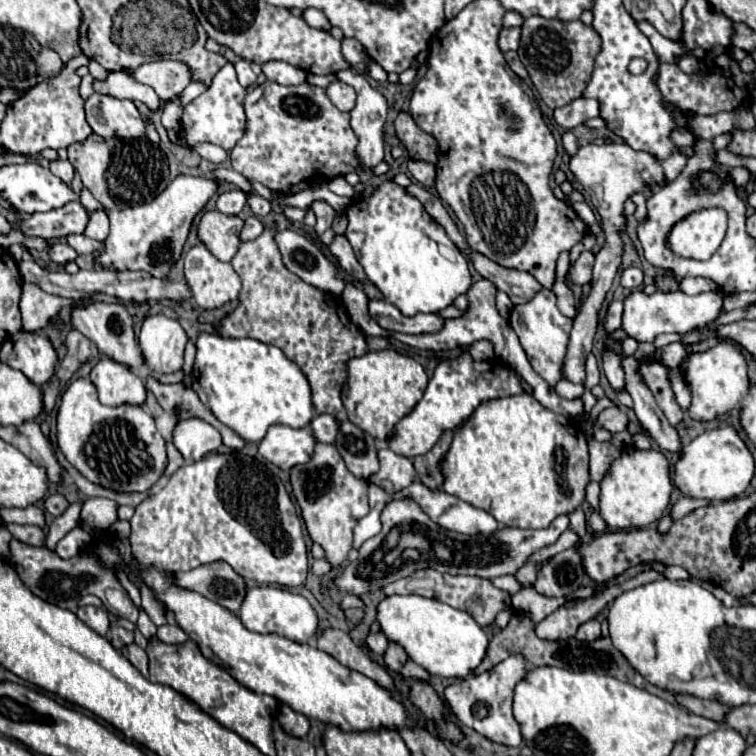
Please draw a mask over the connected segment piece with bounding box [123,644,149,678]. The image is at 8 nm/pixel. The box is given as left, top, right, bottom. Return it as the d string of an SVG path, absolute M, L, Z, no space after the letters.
M129 644L129 646L125 646L123 654L125 654L125 658L127 658L145 678L149 676L149 672L147 672L147 654L145 654L143 648L139 648L137 644Z

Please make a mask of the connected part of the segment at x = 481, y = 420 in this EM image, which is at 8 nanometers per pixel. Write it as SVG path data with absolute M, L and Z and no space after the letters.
M517 394L517 396L509 396L509 398L495 398L495 400L489 400L489 402L481 402L481 406L477 406L477 410L473 410L473 414L467 418L465 424L461 424L457 430L455 430L455 436L453 436L453 442L445 454L445 458L441 460L441 472L445 474L445 482L443 482L443 490L447 494L453 494L453 496L459 496L461 500L469 502L471 506L475 508L481 508L489 514L493 514L493 518L501 524L501 526L515 526L515 528L547 528L557 516L561 514L569 514L573 512L575 508L579 508L583 502L585 502L585 486L589 484L589 470L587 470L587 464L589 464L589 452L587 452L587 442L585 442L585 436L583 432L575 434L571 430L567 430L557 414L553 414L551 410L547 410L545 406L541 406L531 394Z

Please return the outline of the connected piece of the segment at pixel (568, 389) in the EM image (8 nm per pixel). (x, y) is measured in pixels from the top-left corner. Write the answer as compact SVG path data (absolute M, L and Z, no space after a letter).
M561 380L561 382L557 382L555 390L557 390L557 394L559 394L561 398L575 400L575 398L581 398L581 396L583 396L585 386L583 386L583 384L573 384L573 382L569 382L569 380Z

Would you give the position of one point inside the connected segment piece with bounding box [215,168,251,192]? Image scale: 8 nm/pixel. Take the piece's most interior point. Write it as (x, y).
(227, 174)

